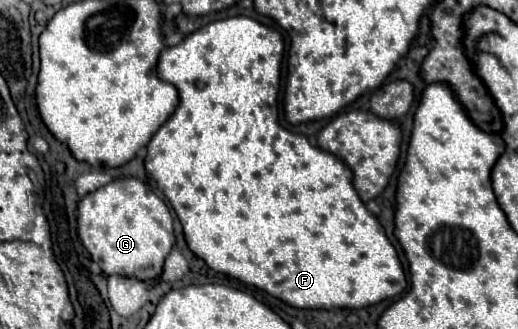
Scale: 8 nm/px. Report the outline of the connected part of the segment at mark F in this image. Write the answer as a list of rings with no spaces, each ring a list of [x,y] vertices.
[[[229,17],[223,21],[213,21],[205,25],[203,29],[191,33],[175,47],[165,47],[159,57],[157,75],[173,83],[179,91],[179,105],[175,113],[159,127],[159,131],[153,135],[153,139],[147,145],[147,159],[145,169],[155,177],[157,189],[163,193],[163,197],[173,205],[181,225],[183,233],[187,229],[187,245],[189,249],[201,257],[213,271],[231,275],[247,285],[255,285],[257,289],[267,291],[269,295],[299,307],[299,309],[333,309],[333,307],[347,307],[347,309],[361,309],[375,305],[383,299],[395,297],[407,289],[407,279],[403,265],[397,257],[395,247],[385,235],[383,225],[375,215],[371,215],[357,195],[353,187],[353,171],[333,153],[323,151],[319,147],[313,147],[303,135],[291,133],[285,127],[279,125],[279,113],[277,113],[277,93],[279,93],[279,77],[281,77],[281,61],[283,61],[285,41],[281,33],[275,29],[265,27],[263,23],[251,19],[251,17]]]

